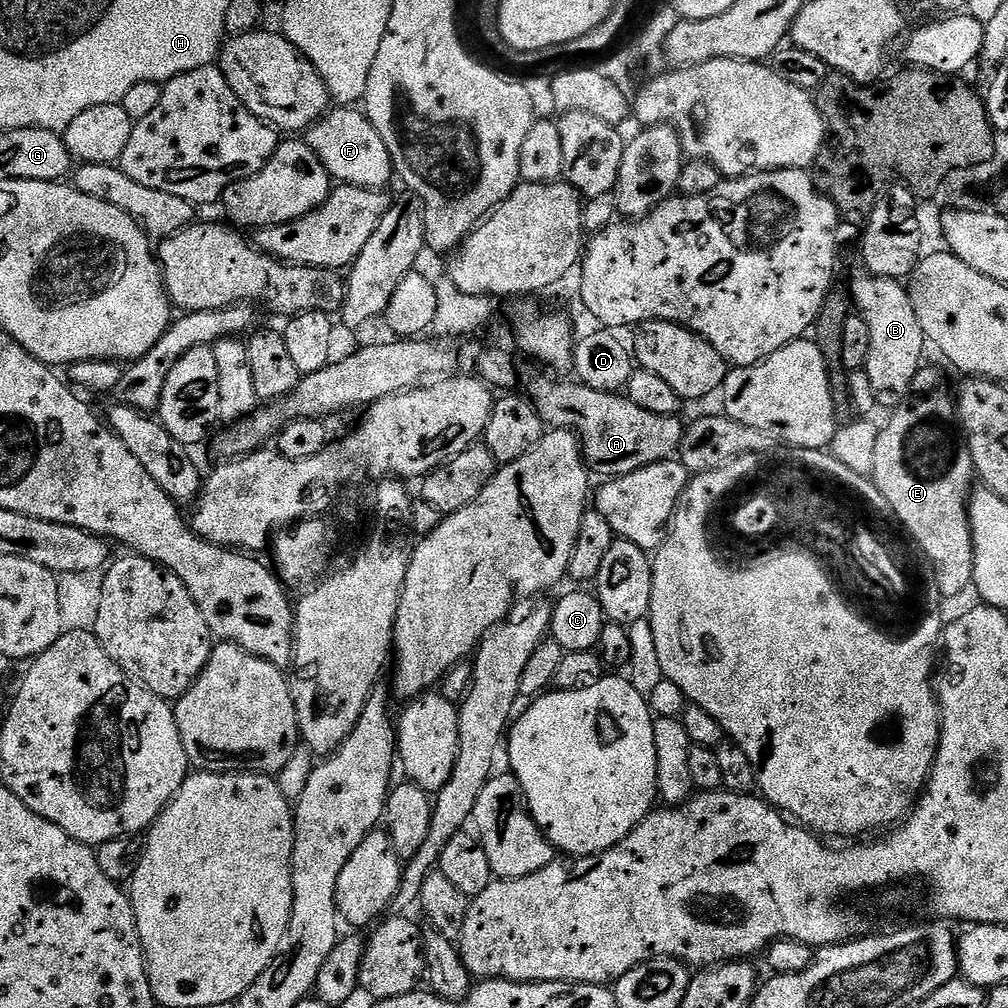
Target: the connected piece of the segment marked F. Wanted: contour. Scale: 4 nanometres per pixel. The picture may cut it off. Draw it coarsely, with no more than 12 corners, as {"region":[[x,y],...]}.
{"region":[[336,106],[306,143],[333,181],[384,190],[390,150],[363,111]]}

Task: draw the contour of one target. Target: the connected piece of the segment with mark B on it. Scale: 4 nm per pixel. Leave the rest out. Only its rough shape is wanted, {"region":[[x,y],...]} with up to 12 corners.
{"region":[[853,278],[870,326],[863,371],[881,409],[912,393],[925,363],[922,322],[901,281]]}

